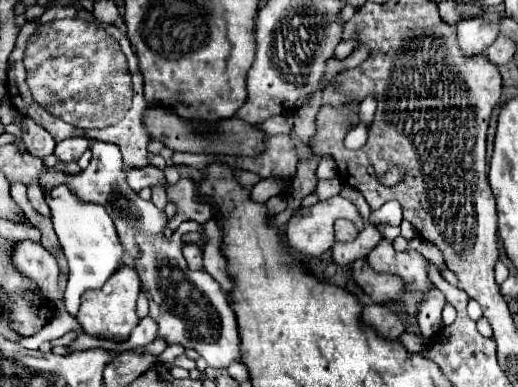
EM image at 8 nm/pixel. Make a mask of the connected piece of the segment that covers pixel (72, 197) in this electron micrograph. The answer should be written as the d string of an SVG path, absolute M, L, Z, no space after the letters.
M66 183L56 185L54 189L46 191L44 197L52 211L50 219L52 219L56 235L58 235L58 241L64 249L64 255L68 259L68 267L70 267L68 287L64 293L64 305L66 305L66 311L72 317L76 317L78 307L80 307L80 295L86 289L102 287L106 283L106 279L118 269L126 251L122 249L114 223L112 223L110 215L106 213L106 209L102 209L102 205L82 201Z

